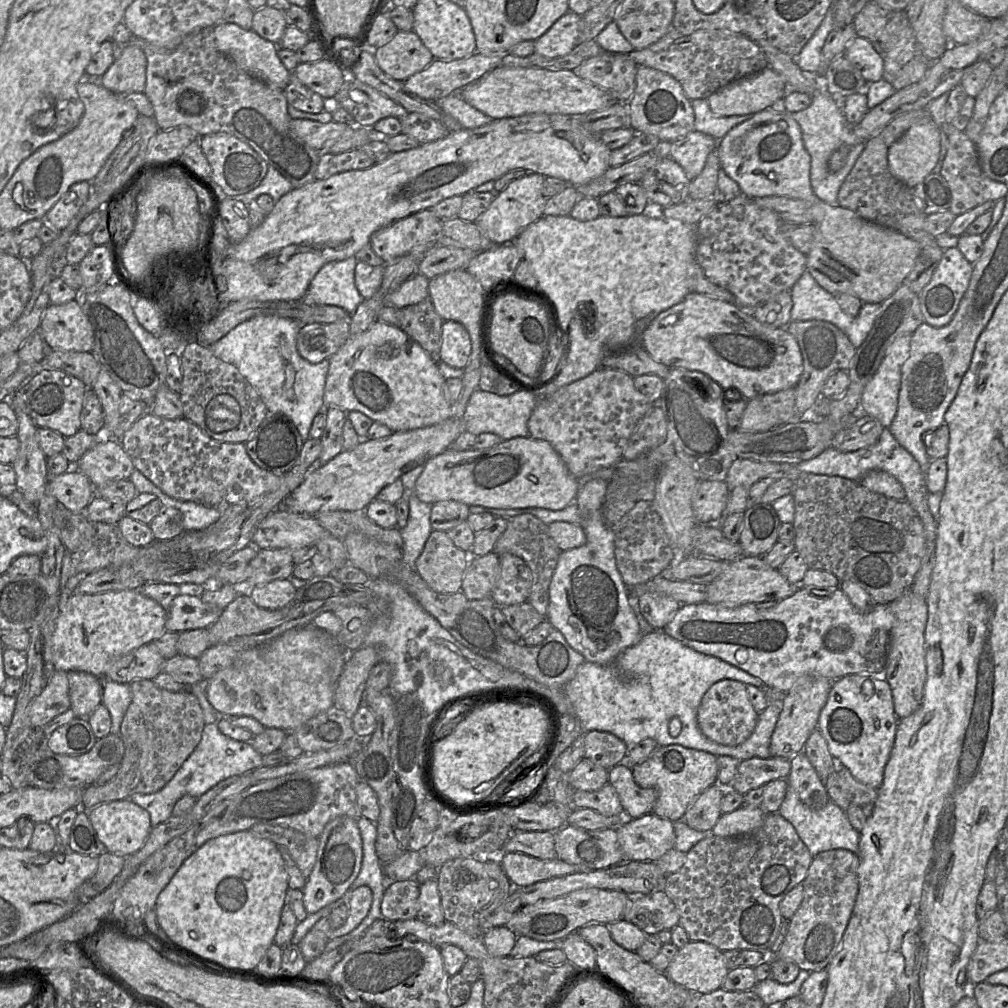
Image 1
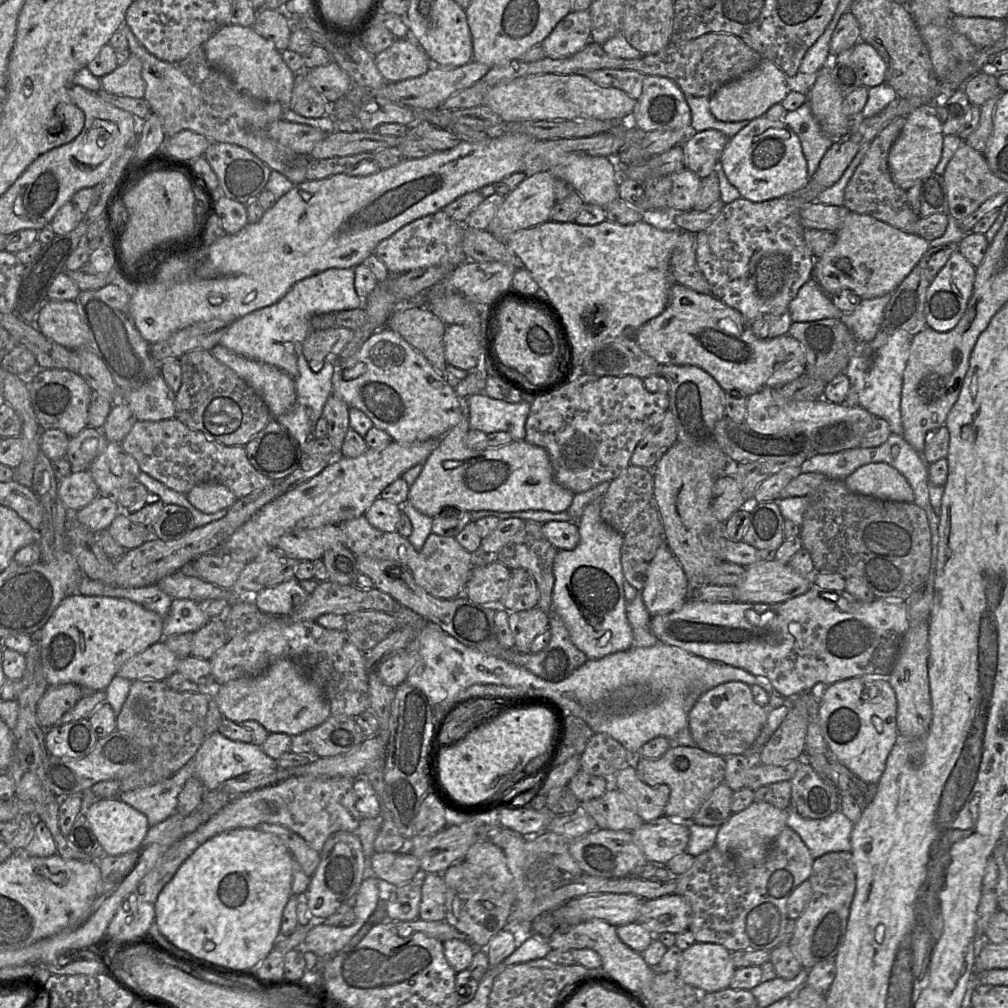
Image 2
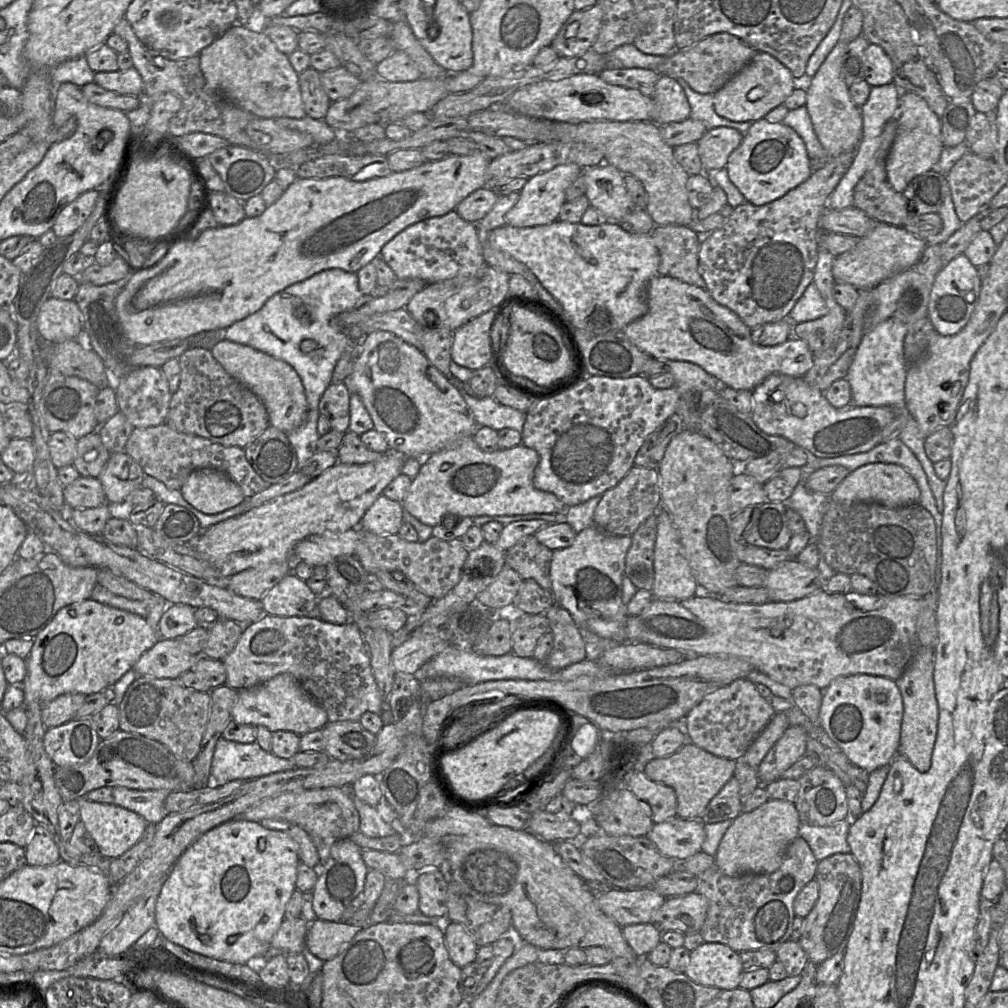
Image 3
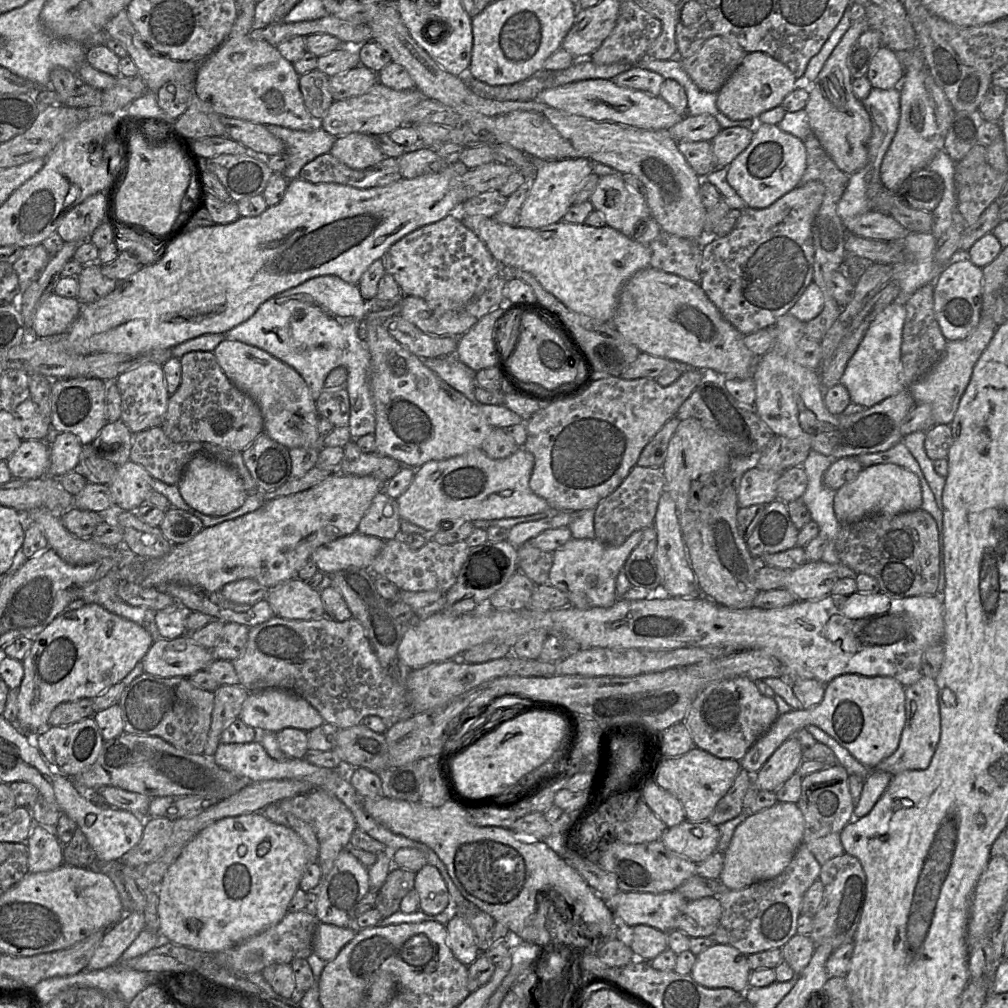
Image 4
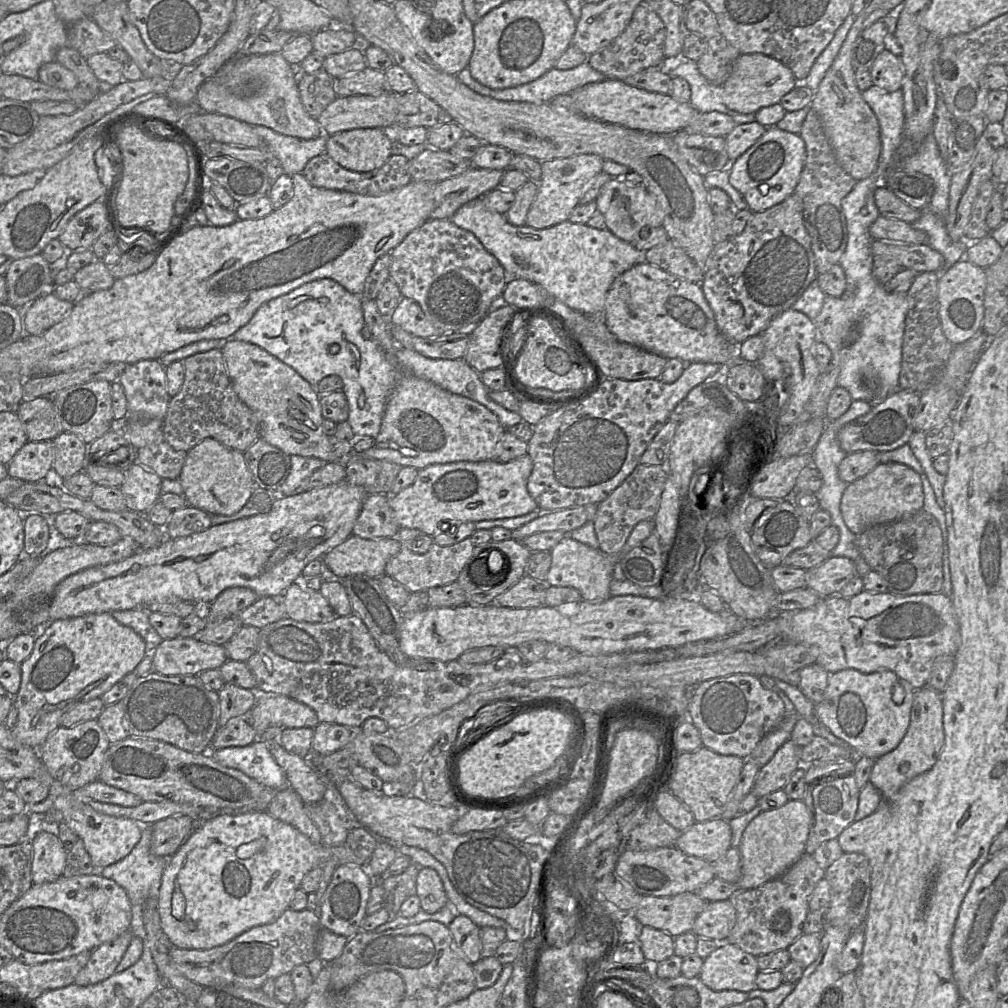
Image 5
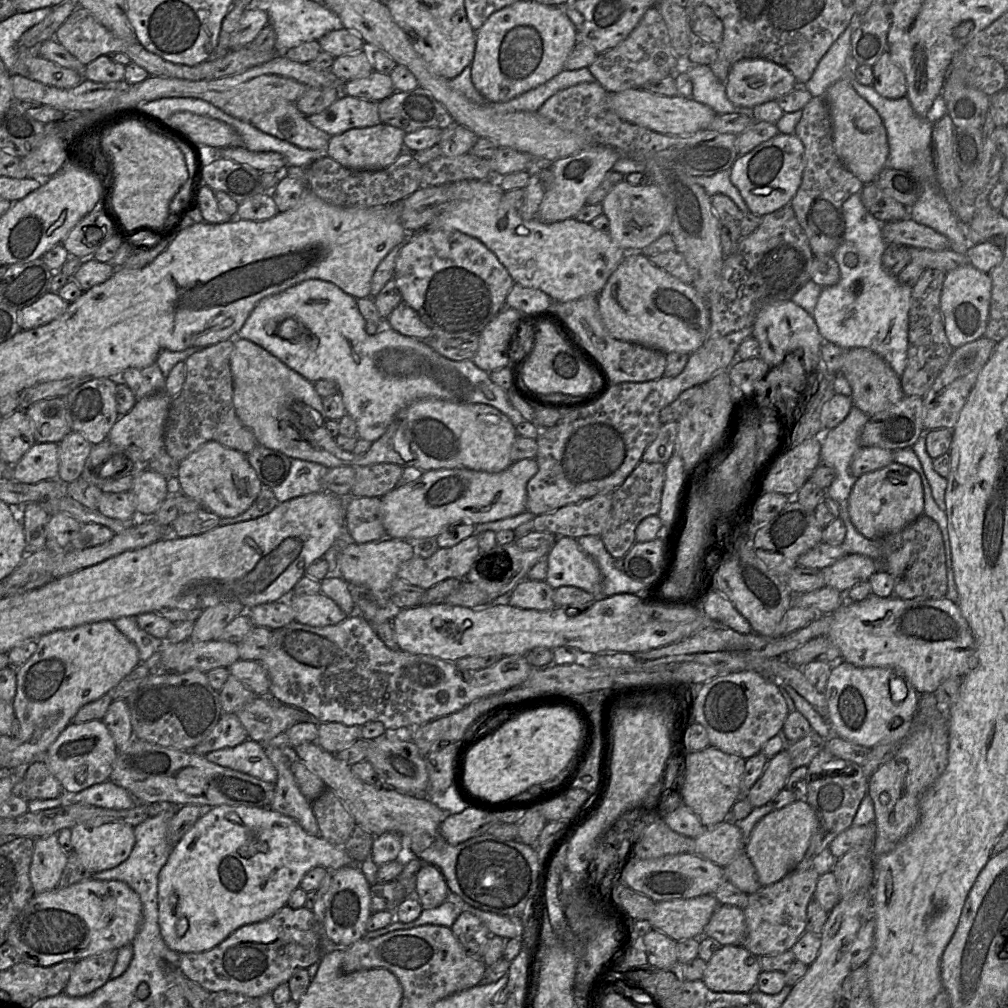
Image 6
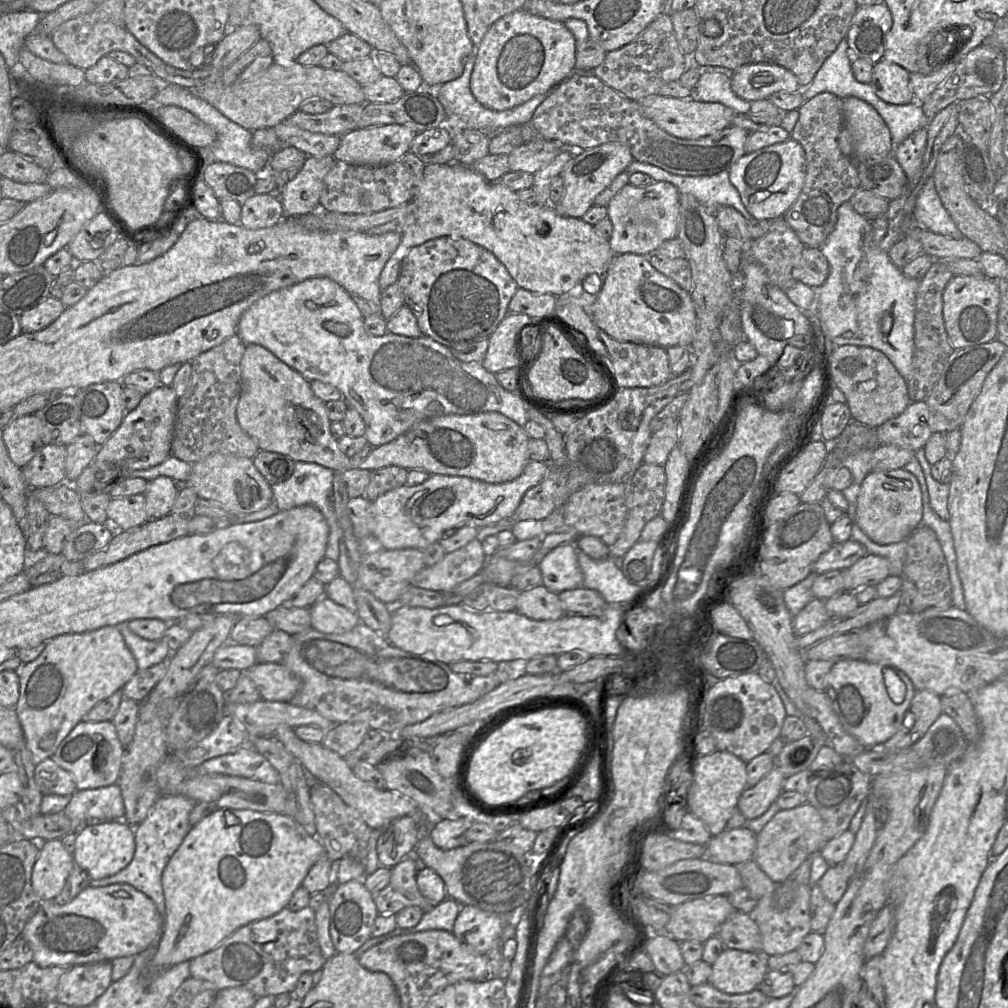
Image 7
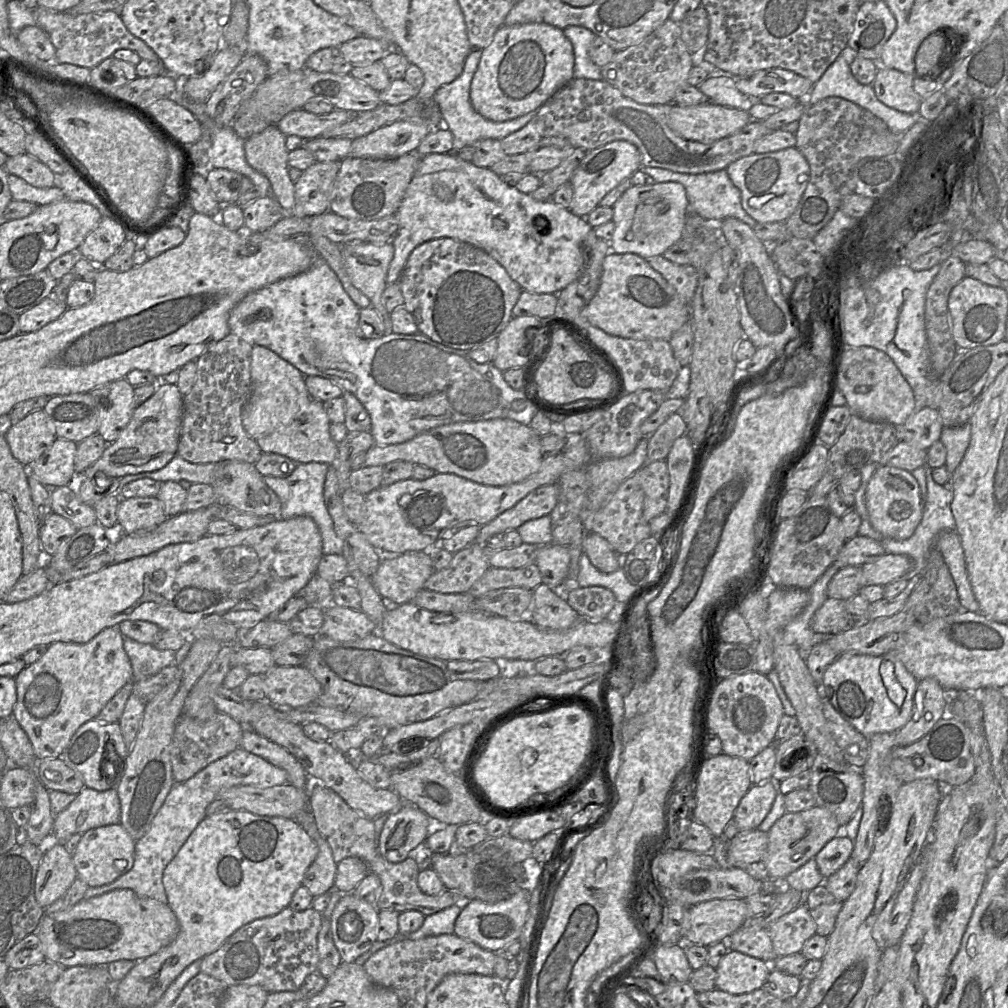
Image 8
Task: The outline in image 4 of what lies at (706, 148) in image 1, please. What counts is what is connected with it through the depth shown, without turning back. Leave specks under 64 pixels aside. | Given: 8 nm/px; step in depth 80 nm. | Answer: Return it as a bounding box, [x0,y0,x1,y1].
[711,127,753,168]

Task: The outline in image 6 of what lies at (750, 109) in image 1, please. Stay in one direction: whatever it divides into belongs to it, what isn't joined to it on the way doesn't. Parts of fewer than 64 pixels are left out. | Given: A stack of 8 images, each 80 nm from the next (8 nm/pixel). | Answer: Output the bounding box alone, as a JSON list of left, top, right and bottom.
[725,59,796,109]

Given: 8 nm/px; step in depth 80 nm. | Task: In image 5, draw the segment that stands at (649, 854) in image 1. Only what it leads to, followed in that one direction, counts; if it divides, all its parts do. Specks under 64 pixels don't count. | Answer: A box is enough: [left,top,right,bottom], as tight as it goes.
[675,818,731,863]

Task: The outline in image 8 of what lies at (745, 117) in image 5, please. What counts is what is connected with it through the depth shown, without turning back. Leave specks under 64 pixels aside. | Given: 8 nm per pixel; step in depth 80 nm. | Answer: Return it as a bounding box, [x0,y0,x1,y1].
[697,76,756,112]

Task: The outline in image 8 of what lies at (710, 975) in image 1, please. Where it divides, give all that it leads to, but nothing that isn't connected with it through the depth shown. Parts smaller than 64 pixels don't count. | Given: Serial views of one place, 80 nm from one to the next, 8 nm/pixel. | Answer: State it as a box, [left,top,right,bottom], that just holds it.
[715,949,771,995]

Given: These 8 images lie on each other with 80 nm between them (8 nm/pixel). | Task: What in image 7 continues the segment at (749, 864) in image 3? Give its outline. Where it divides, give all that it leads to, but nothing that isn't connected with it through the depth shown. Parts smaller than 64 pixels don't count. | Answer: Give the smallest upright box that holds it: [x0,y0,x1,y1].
[754,802,823,884]

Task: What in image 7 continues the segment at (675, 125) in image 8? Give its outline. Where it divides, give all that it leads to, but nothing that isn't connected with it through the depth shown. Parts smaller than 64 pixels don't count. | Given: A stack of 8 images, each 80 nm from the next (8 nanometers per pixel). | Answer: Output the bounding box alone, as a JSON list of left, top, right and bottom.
[639,94,736,139]

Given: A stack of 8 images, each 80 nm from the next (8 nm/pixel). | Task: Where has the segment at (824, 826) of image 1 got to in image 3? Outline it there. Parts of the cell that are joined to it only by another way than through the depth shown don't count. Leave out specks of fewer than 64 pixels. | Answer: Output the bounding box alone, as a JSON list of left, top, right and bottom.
[799,819,851,861]

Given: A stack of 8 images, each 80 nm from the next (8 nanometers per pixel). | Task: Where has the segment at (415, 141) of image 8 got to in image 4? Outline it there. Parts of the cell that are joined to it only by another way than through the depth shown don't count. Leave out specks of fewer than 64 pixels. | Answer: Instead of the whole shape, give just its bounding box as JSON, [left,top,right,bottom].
[329,132,385,169]

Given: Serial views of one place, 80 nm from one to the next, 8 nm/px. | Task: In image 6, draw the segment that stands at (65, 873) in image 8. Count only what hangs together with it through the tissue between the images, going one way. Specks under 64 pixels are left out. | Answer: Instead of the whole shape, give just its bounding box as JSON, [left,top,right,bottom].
[30,834,68,893]

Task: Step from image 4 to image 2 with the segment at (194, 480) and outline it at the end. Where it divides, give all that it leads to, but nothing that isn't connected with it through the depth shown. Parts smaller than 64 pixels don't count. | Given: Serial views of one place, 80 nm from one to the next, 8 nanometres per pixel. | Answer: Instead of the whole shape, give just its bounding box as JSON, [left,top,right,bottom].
[187,483,236,514]

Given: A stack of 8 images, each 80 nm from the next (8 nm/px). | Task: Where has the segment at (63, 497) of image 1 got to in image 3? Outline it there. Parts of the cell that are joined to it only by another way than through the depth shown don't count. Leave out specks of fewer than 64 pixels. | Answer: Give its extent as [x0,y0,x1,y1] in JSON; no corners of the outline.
[63,476,107,509]

